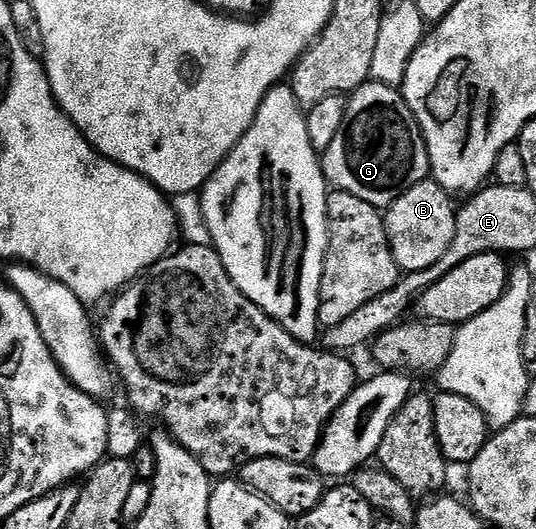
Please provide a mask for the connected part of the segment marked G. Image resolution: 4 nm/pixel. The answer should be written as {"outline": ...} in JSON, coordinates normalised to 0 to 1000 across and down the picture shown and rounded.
{"outline":[[[688,155],[649,181],[646,223],[616,284],[601,289],[604,336],[621,357],[660,367],[722,397],[765,352],[800,338],[806,316],[795,268],[765,200],[729,157]]]}

